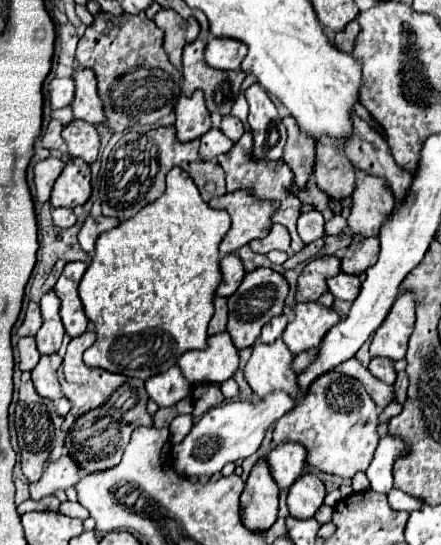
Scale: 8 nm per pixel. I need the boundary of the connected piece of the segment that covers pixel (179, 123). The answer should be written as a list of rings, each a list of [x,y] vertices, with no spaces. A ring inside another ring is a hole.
[[[196,91],[192,97],[182,95],[174,111],[176,111],[176,133],[180,141],[200,139],[212,127],[202,91]]]

